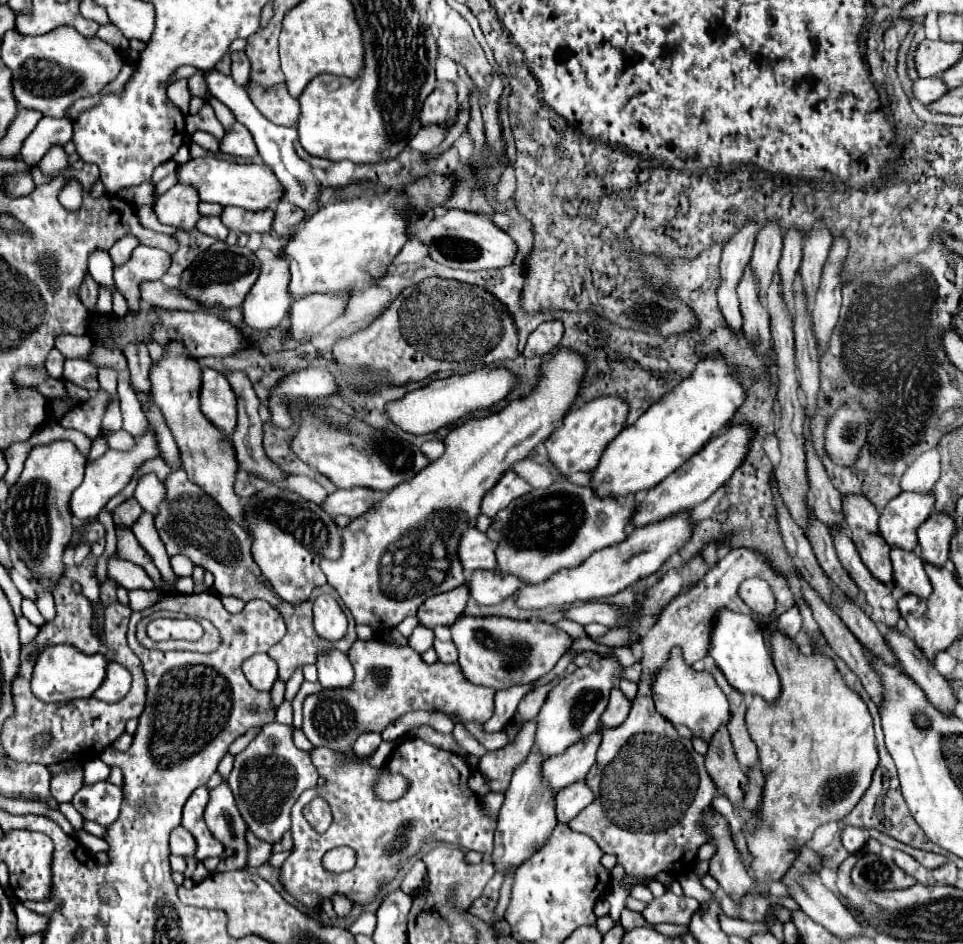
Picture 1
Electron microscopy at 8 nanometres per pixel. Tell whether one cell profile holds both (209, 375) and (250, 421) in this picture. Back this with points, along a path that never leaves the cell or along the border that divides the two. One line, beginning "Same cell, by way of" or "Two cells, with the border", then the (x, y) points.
Two cells, with the border (225, 374), (237, 397), (237, 427), (231, 436)

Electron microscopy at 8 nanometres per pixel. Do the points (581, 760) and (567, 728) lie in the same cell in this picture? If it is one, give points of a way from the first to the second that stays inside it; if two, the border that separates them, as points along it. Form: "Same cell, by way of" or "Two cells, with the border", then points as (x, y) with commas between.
Two cells, with the border (543, 760), (563, 755), (564, 751), (568, 750), (568, 747), (584, 741), (586, 737), (593, 735), (599, 730)

